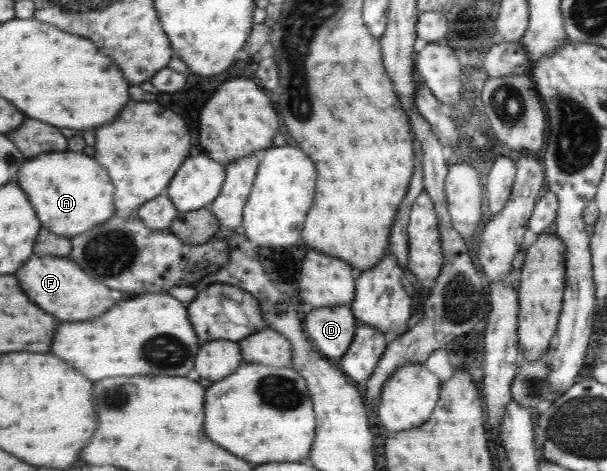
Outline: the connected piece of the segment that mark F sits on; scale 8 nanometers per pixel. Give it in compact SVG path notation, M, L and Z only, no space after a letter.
M32 255L22 269L16 271L22 291L46 313L64 321L88 321L92 317L104 315L116 301L110 297L110 289L94 279L90 279L76 263L64 257L38 257Z

